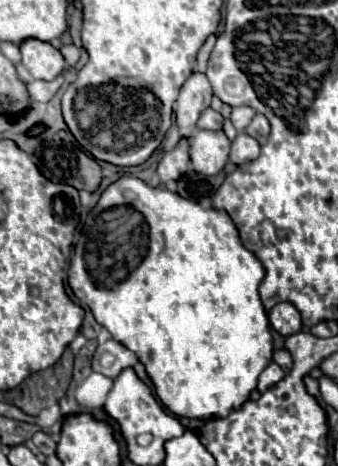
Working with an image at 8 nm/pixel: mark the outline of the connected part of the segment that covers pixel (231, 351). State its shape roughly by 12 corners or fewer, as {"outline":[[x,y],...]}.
{"outline":[[123,177],[67,281],[175,417],[273,361],[225,211]]}

